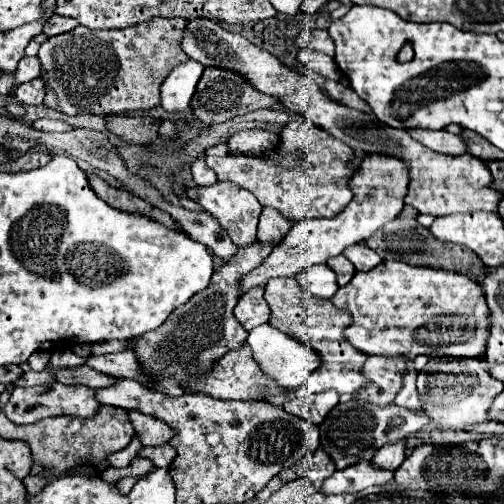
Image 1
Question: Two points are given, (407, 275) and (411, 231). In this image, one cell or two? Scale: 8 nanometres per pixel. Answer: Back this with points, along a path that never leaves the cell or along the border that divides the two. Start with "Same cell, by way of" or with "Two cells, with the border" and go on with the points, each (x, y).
Two cells, with the border (384, 259), (403, 261), (413, 266), (457, 271), (462, 275), (475, 279), (477, 282), (481, 282)

